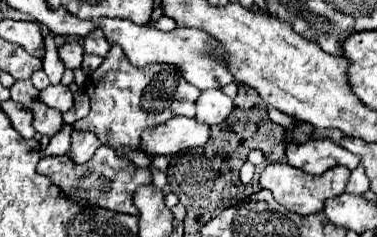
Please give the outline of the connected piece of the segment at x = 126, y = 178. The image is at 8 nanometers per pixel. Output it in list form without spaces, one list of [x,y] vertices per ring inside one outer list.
[[[101,145],[95,151],[95,155],[87,163],[81,163],[81,165],[73,163],[65,155],[63,157],[43,157],[37,165],[37,173],[43,173],[45,177],[49,177],[73,201],[79,201],[83,205],[99,205],[99,207],[107,207],[107,209],[113,209],[119,213],[129,213],[129,215],[137,215],[137,209],[131,201],[135,187],[139,187],[143,183],[151,183],[151,173],[147,169],[127,163],[125,159],[117,157],[117,153],[107,145]]]

